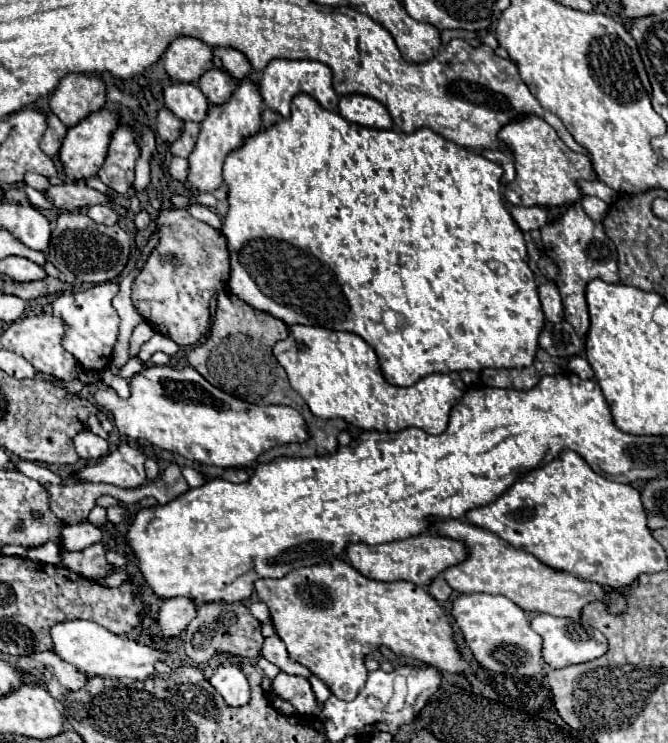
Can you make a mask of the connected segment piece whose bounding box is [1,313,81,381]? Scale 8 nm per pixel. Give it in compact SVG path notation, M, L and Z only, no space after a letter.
M49 313L29 315L11 323L5 329L5 333L1 335L1 347L25 357L37 371L51 373L63 381L73 381L81 373L81 367L79 367L79 361L69 351L63 351L63 335L65 335L63 319Z

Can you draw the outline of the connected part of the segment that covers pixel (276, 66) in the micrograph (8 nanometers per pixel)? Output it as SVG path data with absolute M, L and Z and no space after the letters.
M273 59L273 61L265 67L265 71L263 71L259 89L261 89L261 95L263 95L265 105L269 105L271 109L275 109L275 111L281 113L283 117L289 115L291 99L293 99L297 93L309 93L309 95L315 97L315 99L321 103L321 107L327 109L327 111L337 111L337 103L339 103L339 97L337 97L337 93L335 93L335 89L333 89L331 69L329 69L325 63L311 61L311 59L305 59L305 61Z

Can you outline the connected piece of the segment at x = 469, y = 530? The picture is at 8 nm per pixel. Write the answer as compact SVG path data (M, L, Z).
M449 519L449 521L433 521L433 529L439 535L451 537L465 541L469 549L469 559L465 559L459 565L449 567L443 577L451 585L453 591L457 593L493 593L493 595L503 595L517 603L521 609L531 611L531 613L549 613L555 617L569 617L569 619L579 619L583 613L583 607L591 601L601 601L607 605L607 611L611 615L623 615L627 611L627 597L617 591L609 589L605 591L599 583L583 581L567 571L559 571L553 567L547 567L535 555L515 549L509 543L503 543L495 533L475 527L475 525L465 525L461 521Z

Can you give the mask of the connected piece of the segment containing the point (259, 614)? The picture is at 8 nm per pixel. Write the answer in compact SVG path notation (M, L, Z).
M257 601L257 603L251 603L249 605L249 609L251 609L251 613L261 621L261 623L271 623L271 615L269 615L269 611L267 611L267 605L263 603L263 601Z

